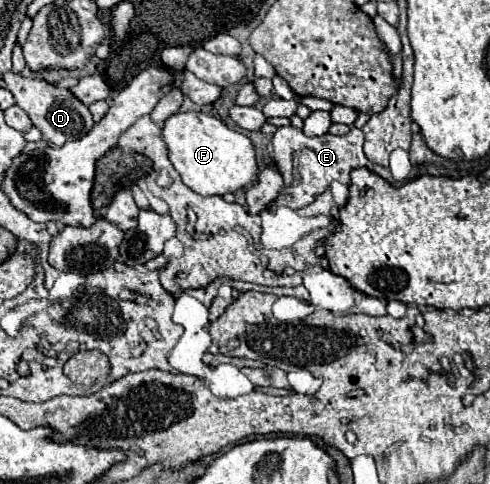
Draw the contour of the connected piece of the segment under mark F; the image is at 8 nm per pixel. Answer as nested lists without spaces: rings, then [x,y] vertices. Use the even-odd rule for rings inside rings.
[[[186,111],[174,113],[164,121],[162,139],[168,147],[168,159],[180,173],[182,181],[200,195],[234,193],[240,187],[256,183],[256,157],[246,135],[228,129],[214,115]]]

